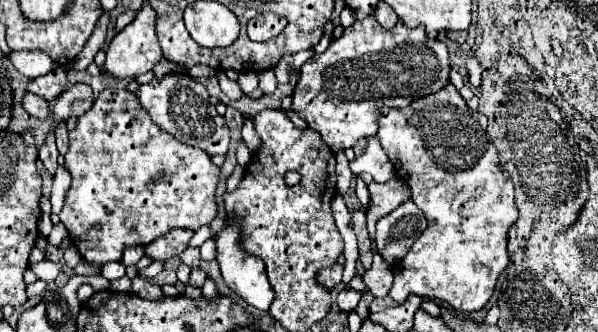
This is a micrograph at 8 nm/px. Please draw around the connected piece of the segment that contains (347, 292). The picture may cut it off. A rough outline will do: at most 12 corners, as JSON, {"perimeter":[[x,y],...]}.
{"perimeter":[[344,288],[338,294],[340,310],[352,312],[358,306],[360,292]]}

